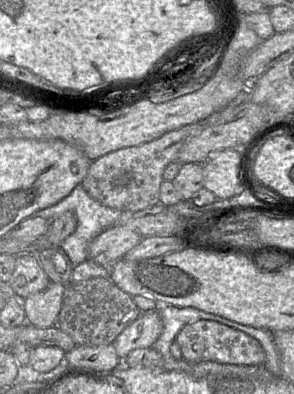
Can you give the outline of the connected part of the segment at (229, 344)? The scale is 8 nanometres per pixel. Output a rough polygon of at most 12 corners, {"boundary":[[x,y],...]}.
{"boundary":[[211,320],[174,340],[191,363],[263,365],[255,338]]}

